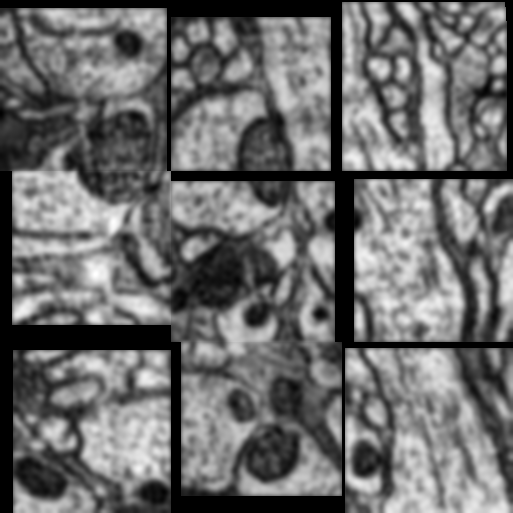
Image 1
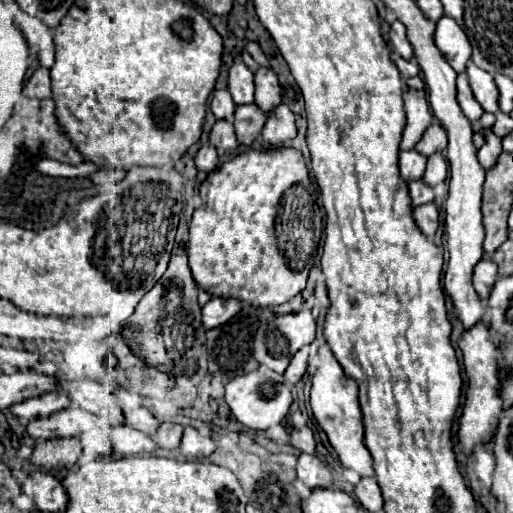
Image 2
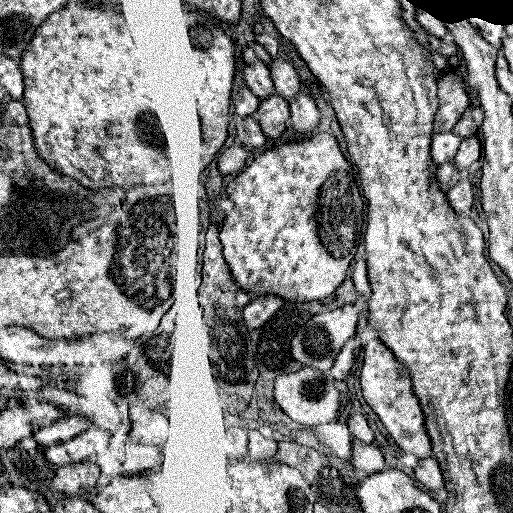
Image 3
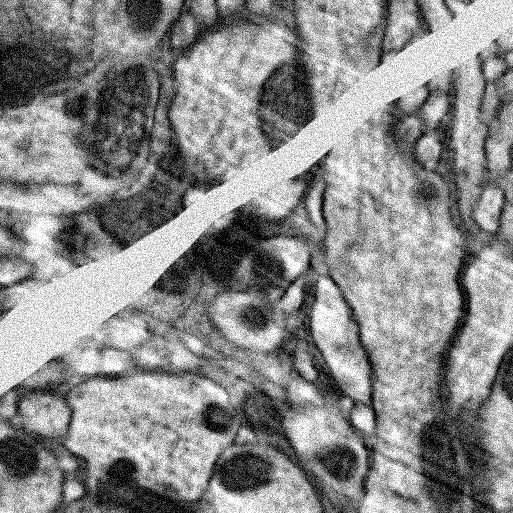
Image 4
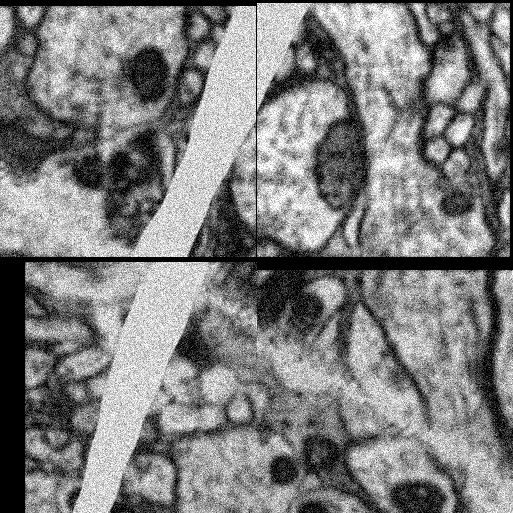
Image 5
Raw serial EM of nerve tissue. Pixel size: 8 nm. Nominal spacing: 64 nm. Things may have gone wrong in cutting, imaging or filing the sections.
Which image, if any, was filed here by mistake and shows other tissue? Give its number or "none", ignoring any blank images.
none

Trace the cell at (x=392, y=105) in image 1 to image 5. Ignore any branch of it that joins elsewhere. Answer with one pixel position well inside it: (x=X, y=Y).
(x=437, y=152)

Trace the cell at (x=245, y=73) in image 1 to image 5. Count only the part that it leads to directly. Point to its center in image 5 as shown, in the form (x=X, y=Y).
(x=306, y=63)

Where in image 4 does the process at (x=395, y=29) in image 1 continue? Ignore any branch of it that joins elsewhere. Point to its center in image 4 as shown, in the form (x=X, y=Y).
(x=439, y=81)

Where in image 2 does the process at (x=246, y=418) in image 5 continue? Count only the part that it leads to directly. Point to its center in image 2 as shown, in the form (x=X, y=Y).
(x=169, y=436)

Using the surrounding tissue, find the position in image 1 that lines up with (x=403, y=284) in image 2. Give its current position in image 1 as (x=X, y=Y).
(x=397, y=197)

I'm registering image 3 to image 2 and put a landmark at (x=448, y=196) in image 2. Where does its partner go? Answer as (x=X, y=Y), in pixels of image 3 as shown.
(x=482, y=171)

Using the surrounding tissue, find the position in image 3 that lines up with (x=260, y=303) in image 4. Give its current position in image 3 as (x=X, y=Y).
(x=312, y=378)

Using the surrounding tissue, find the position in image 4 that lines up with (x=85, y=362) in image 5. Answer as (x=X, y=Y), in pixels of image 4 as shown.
(x=1, y=270)

